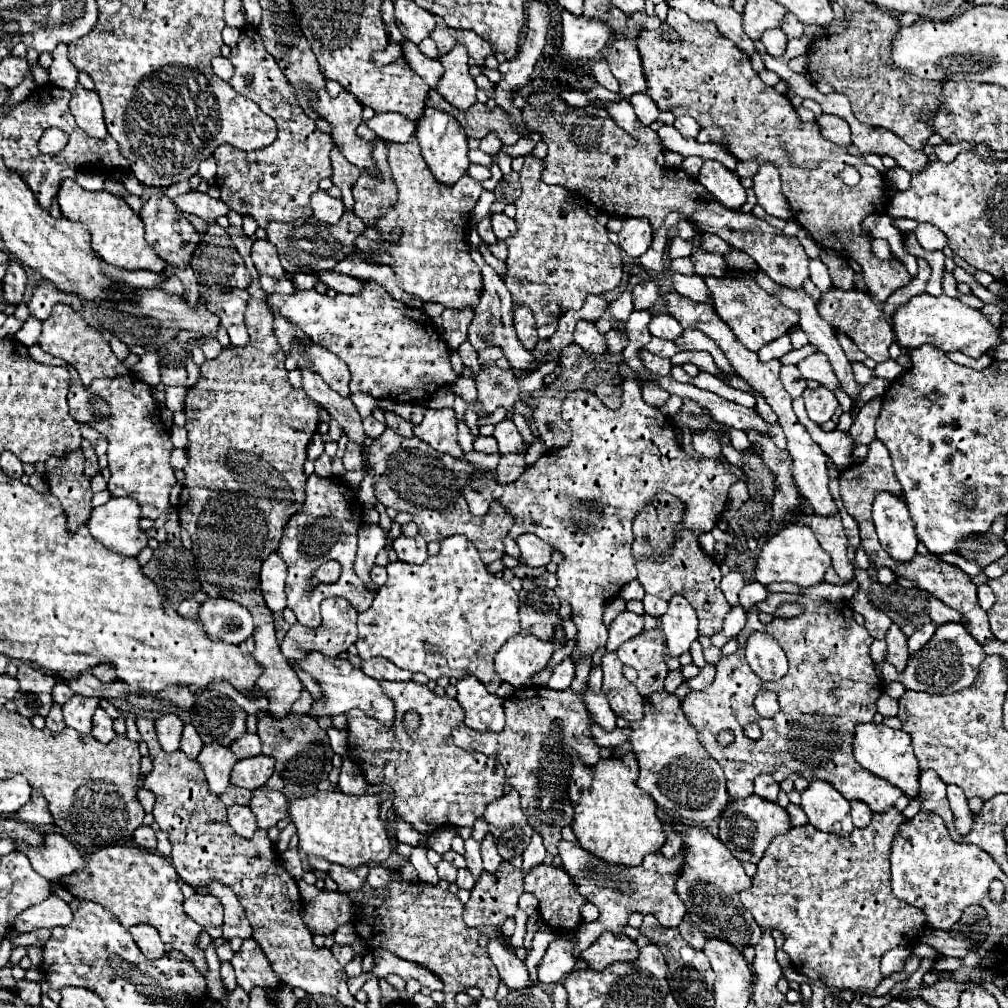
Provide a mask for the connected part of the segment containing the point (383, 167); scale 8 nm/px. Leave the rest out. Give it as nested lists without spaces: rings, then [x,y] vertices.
[[[373,141],[373,161],[379,167],[379,177],[361,175],[357,187],[353,187],[355,197],[355,213],[367,225],[373,227],[377,219],[381,219],[395,203],[397,203],[397,187],[391,179],[391,171],[385,157],[385,141]]]

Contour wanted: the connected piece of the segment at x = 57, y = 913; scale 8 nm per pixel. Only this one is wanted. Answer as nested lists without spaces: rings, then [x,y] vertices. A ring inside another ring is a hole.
[[[51,895],[49,899],[41,901],[39,905],[33,905],[29,909],[25,909],[21,915],[17,915],[13,921],[13,929],[17,933],[31,933],[41,927],[53,929],[53,927],[65,925],[65,923],[69,923],[69,919],[73,919],[69,905],[65,901],[61,901],[59,897]]]

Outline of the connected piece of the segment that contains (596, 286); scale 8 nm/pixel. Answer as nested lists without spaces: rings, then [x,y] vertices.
[[[527,153],[521,169],[523,195],[515,201],[517,233],[505,243],[509,247],[507,277],[513,301],[529,305],[537,325],[559,319],[563,311],[581,309],[587,295],[613,291],[623,279],[621,249],[611,243],[605,225],[601,225],[583,207],[567,201],[567,189],[551,187],[541,181],[545,161]]]

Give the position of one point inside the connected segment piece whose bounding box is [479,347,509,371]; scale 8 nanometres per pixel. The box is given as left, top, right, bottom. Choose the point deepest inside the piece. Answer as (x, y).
(491, 355)

